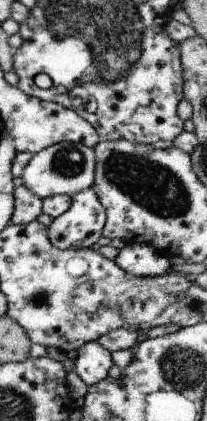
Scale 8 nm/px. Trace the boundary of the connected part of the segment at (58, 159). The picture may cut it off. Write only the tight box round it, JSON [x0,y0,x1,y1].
[17,143,96,200]

